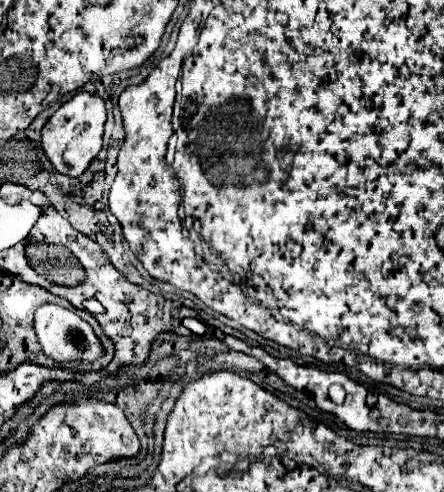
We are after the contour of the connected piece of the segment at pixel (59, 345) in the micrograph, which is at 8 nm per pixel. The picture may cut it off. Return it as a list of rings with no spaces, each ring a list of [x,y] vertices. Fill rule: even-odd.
[[[46,303],[46,305],[38,307],[36,315],[34,315],[34,331],[36,331],[38,343],[40,343],[42,351],[44,351],[44,355],[48,355],[56,363],[64,363],[64,361],[96,361],[106,353],[100,339],[92,331],[92,327],[84,319],[80,319],[74,311],[64,309],[60,305]]]

